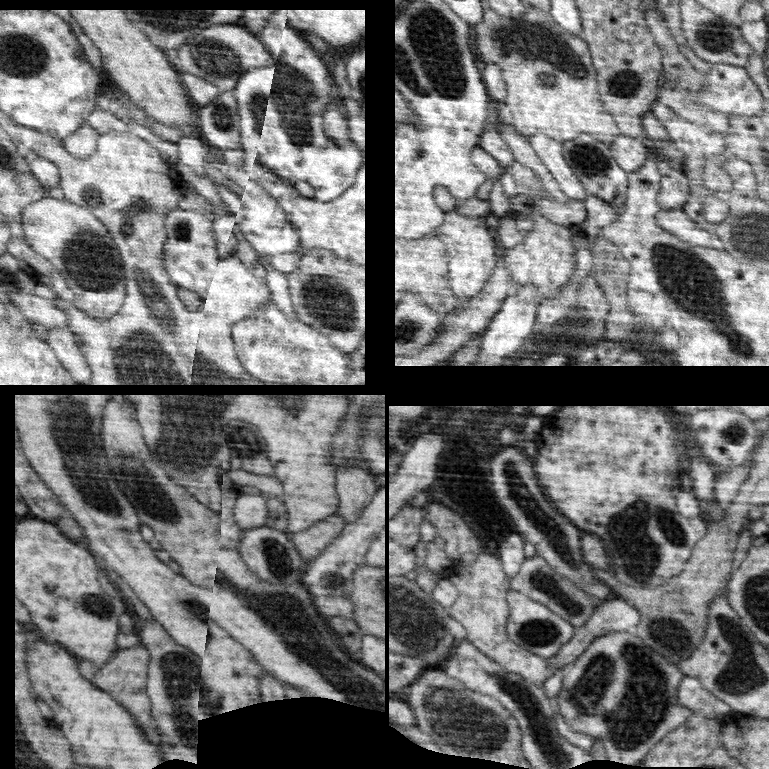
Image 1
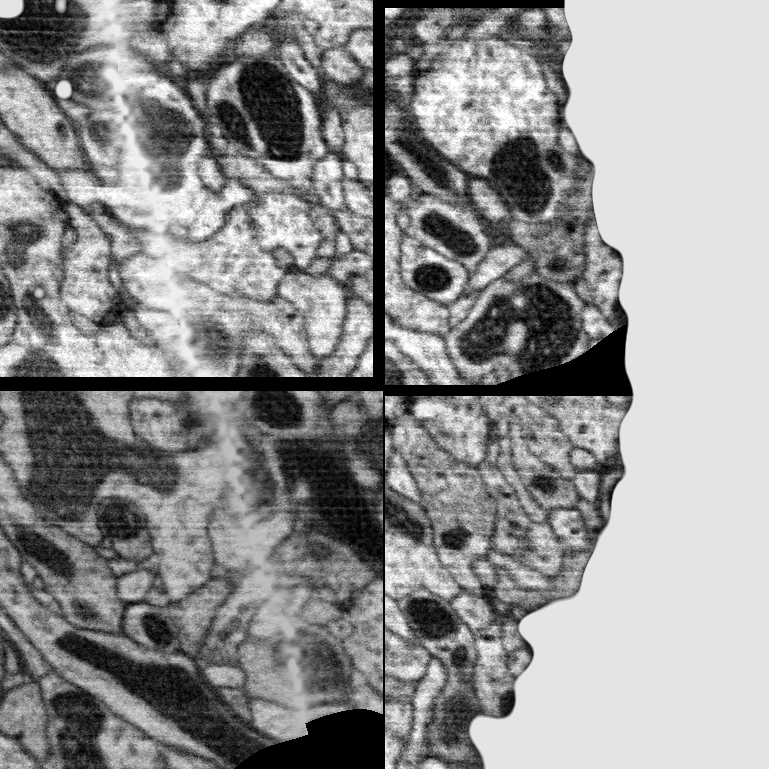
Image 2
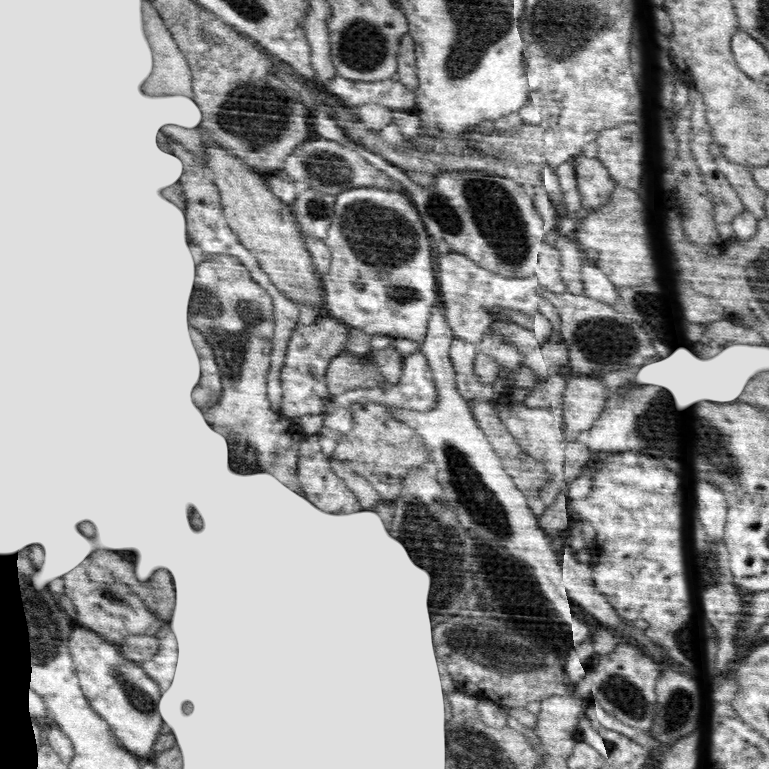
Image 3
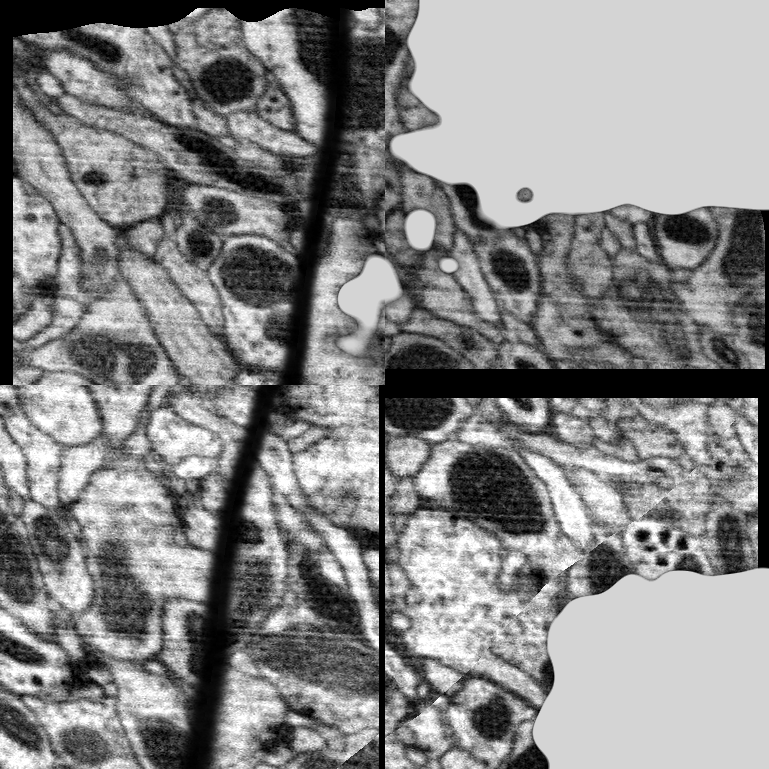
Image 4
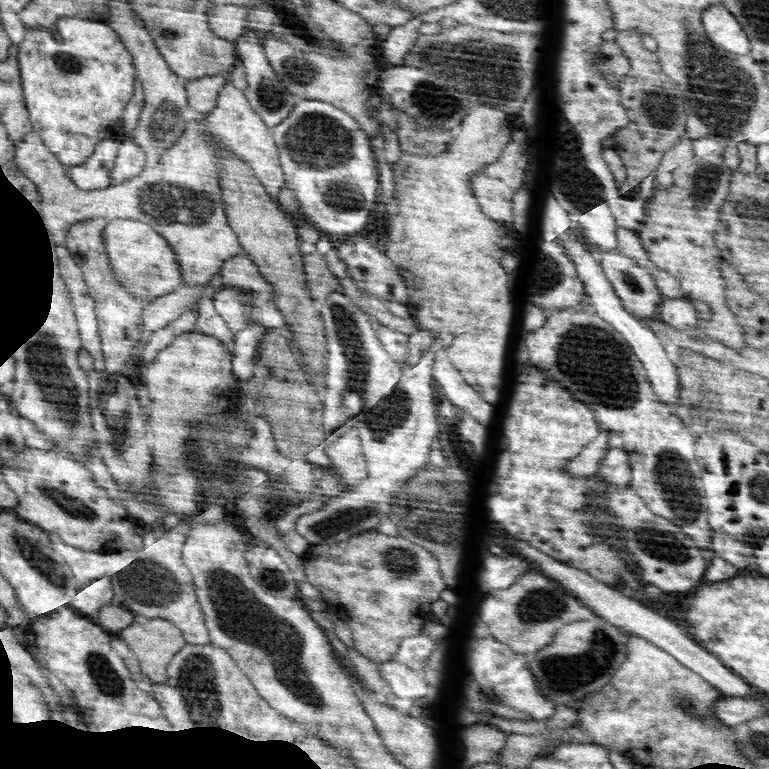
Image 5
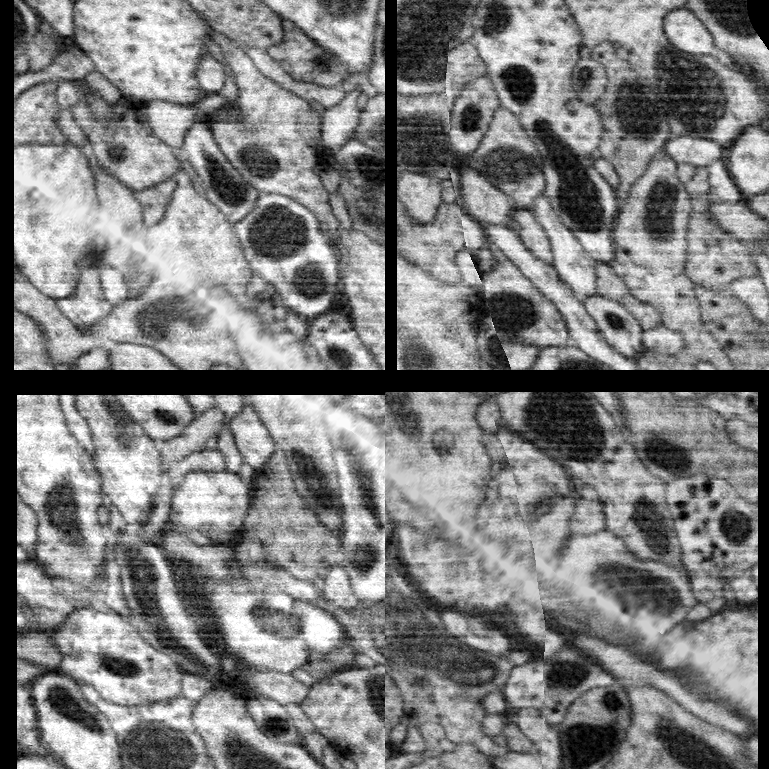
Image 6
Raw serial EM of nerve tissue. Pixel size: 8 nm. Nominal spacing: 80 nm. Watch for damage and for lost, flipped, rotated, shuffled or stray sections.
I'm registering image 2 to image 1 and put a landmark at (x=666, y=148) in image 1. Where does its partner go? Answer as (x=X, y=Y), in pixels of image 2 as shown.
(x=506, y=597)

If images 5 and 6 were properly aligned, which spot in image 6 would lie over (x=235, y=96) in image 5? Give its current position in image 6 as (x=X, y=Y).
(x=193, y=198)

